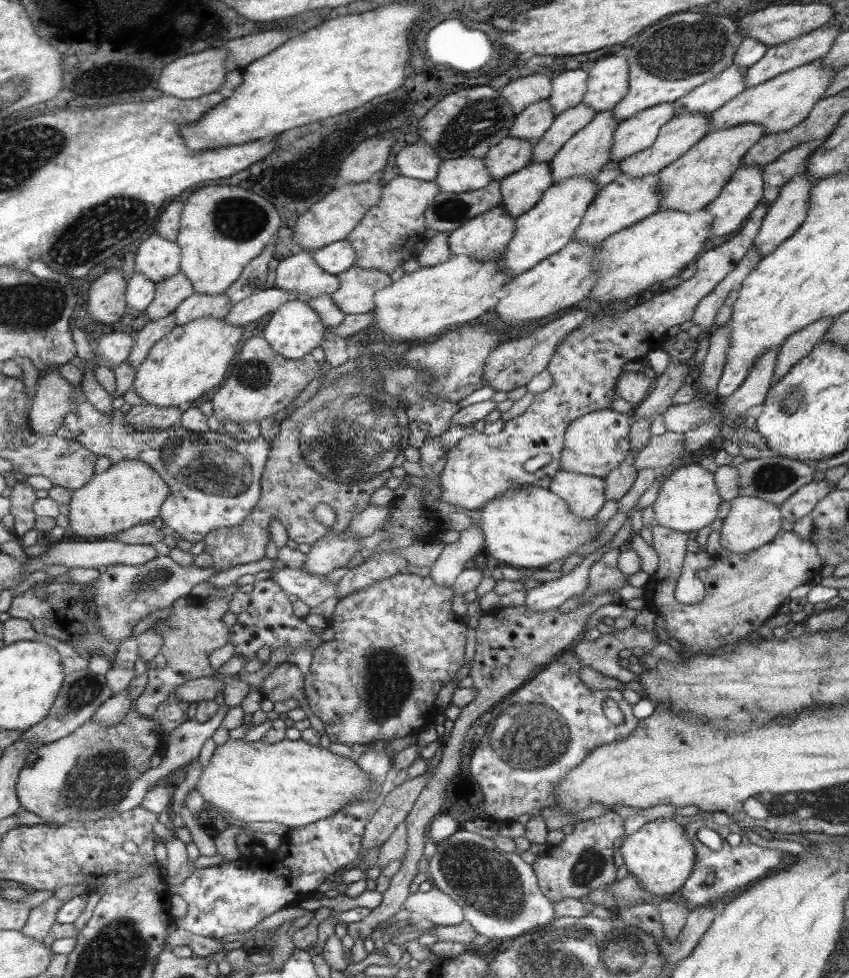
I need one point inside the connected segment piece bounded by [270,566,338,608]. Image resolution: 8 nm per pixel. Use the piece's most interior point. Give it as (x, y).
(313, 589)

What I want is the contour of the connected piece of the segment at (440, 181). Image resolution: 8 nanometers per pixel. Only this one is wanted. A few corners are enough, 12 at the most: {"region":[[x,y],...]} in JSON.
{"region":[[484,159],[443,161],[434,181],[441,192],[481,190],[494,176]]}

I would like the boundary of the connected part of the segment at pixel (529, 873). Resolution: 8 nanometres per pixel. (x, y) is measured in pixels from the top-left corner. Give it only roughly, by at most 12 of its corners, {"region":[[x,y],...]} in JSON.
{"region":[[462,827],[434,887],[489,939],[555,919],[533,865]]}

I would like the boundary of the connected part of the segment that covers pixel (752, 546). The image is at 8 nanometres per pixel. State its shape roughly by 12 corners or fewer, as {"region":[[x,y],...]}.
{"region":[[738,495],[720,529],[732,552],[768,545],[782,532],[781,506]]}

